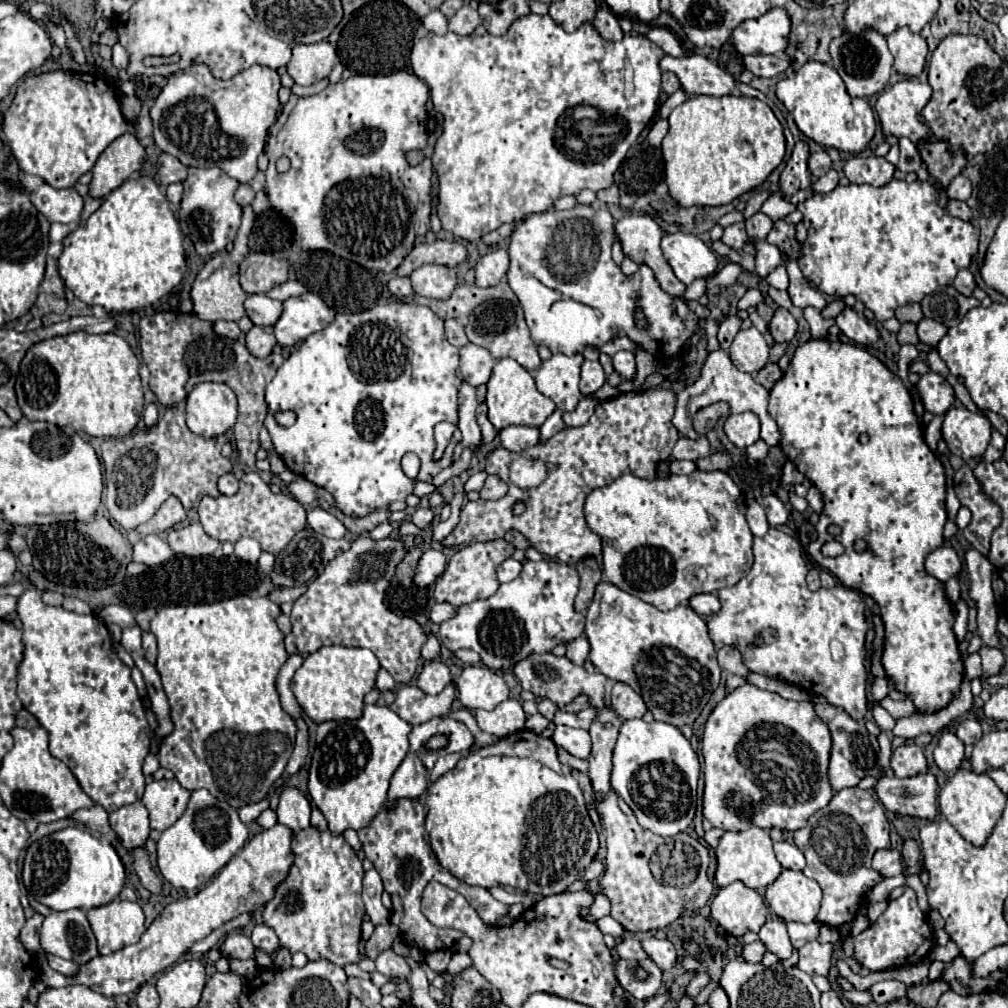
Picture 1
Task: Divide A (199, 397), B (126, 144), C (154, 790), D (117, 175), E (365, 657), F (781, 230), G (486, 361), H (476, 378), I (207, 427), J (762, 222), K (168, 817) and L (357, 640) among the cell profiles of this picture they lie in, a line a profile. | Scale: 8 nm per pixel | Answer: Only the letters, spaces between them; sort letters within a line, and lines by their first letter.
A I
B D
C K
E
F
G H
J
L

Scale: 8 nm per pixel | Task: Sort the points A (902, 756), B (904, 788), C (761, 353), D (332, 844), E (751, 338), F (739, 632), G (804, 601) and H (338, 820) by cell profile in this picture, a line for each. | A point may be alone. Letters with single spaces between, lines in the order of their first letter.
A
B
C E
D
F G
H

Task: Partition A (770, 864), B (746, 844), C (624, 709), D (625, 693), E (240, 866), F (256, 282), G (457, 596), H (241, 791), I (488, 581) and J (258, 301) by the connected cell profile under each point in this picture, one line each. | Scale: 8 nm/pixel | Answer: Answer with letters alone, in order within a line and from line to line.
A B
C D
E
F
G I
H
J

